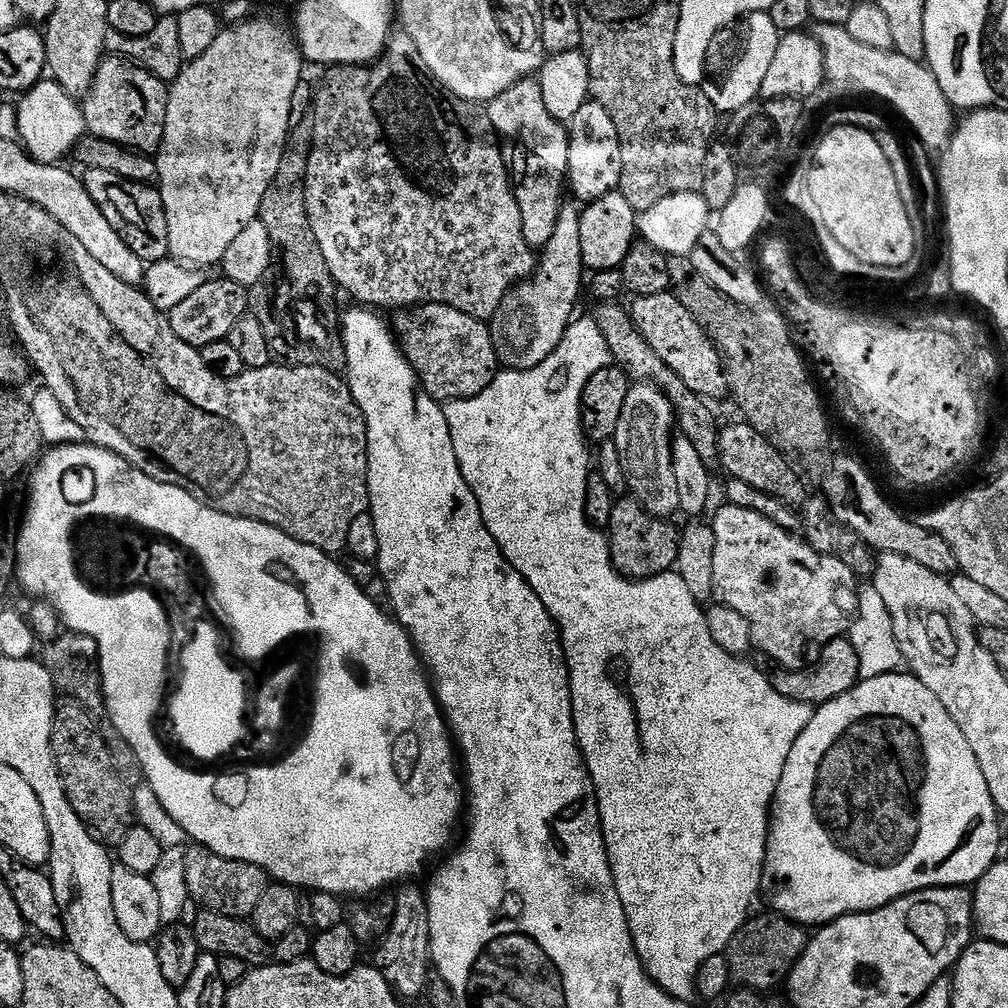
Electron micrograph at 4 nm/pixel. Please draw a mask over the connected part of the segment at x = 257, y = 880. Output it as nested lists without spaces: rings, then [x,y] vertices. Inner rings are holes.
[[[199,846],[189,847],[186,851],[186,886],[188,887],[188,894],[195,903],[196,900],[200,903],[199,907],[201,909],[217,912],[235,920],[248,920],[254,914],[254,906],[258,906],[258,901],[261,900],[264,891],[268,889],[269,883],[270,880],[266,873],[250,862],[222,858],[210,849]]]

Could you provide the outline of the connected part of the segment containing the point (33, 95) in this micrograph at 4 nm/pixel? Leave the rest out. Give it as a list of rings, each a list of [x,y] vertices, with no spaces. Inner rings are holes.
[[[45,78],[35,84],[29,92],[19,97],[18,130],[19,143],[28,155],[34,157],[39,164],[59,165],[64,155],[71,153],[86,135],[84,126],[84,110],[77,97],[71,96],[62,86],[51,78]]]

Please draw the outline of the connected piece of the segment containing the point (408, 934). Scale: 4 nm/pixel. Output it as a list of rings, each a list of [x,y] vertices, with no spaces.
[[[404,886],[399,889],[400,892],[394,896],[396,909],[394,910],[394,918],[392,925],[387,934],[385,934],[382,943],[379,945],[376,960],[374,959],[375,967],[380,969],[380,972],[386,978],[386,982],[391,986],[397,997],[403,998],[405,1001],[412,1000],[415,996],[423,997],[425,995],[428,981],[430,979],[430,910],[428,909],[428,898],[423,887],[408,888],[412,886]]]

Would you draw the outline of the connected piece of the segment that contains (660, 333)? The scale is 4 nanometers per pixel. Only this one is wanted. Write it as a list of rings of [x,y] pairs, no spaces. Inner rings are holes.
[[[671,291],[649,296],[637,296],[630,304],[630,315],[638,334],[646,338],[654,354],[690,386],[699,396],[725,395],[728,392],[728,378],[724,371],[720,351],[708,339],[704,327],[678,302],[678,298]]]

